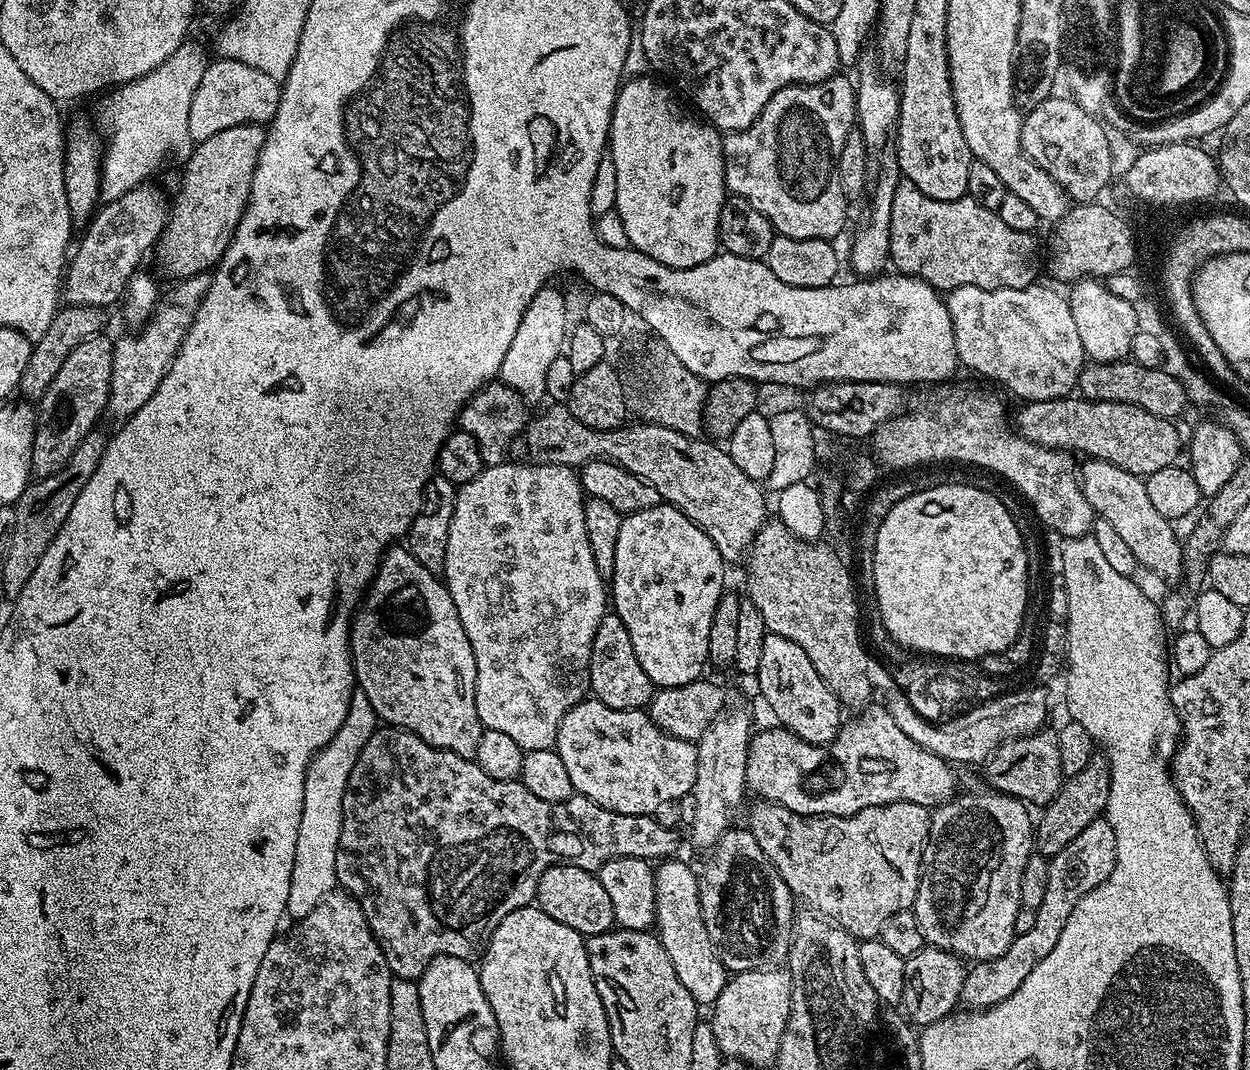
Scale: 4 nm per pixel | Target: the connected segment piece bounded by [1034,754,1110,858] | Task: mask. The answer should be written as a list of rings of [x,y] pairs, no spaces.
[[[1093,755],[1086,770],[1065,779],[1058,794],[1043,807],[1041,818],[1037,819],[1034,828],[1034,846],[1037,853],[1046,857],[1058,855],[1090,824],[1099,819],[1108,807],[1110,776],[1108,761],[1101,755]]]

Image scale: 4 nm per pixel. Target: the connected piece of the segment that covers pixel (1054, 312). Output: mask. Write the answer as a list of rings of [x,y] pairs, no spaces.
[[[1037,282],[1028,288],[958,286],[946,296],[950,322],[954,322],[957,361],[988,380],[997,380],[1002,387],[1021,396],[1024,402],[1063,400],[1075,393],[1080,383],[1080,372],[1086,363],[1067,299],[1052,288],[1043,288],[1042,284]]]

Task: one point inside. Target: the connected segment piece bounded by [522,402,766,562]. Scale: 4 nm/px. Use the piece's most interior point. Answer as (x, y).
(696, 475)

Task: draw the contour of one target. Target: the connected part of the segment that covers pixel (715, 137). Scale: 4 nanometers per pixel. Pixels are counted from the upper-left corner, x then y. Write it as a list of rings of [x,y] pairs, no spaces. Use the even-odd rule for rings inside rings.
[[[641,74],[625,79],[616,93],[616,101],[612,103],[612,122],[608,130],[606,144],[610,149],[610,159],[614,166],[616,181],[618,182],[618,194],[616,195],[616,207],[614,211],[622,218],[622,226],[626,226],[628,243],[637,252],[646,254],[650,258],[654,258],[671,268],[689,268],[690,266],[698,266],[702,262],[709,260],[712,256],[717,255],[720,248],[718,222],[720,221],[722,206],[726,199],[726,189],[724,186],[724,142],[721,133],[717,129],[695,115],[692,117],[672,97],[673,89],[667,83],[661,82],[659,79],[656,80],[651,80],[648,74]]]

